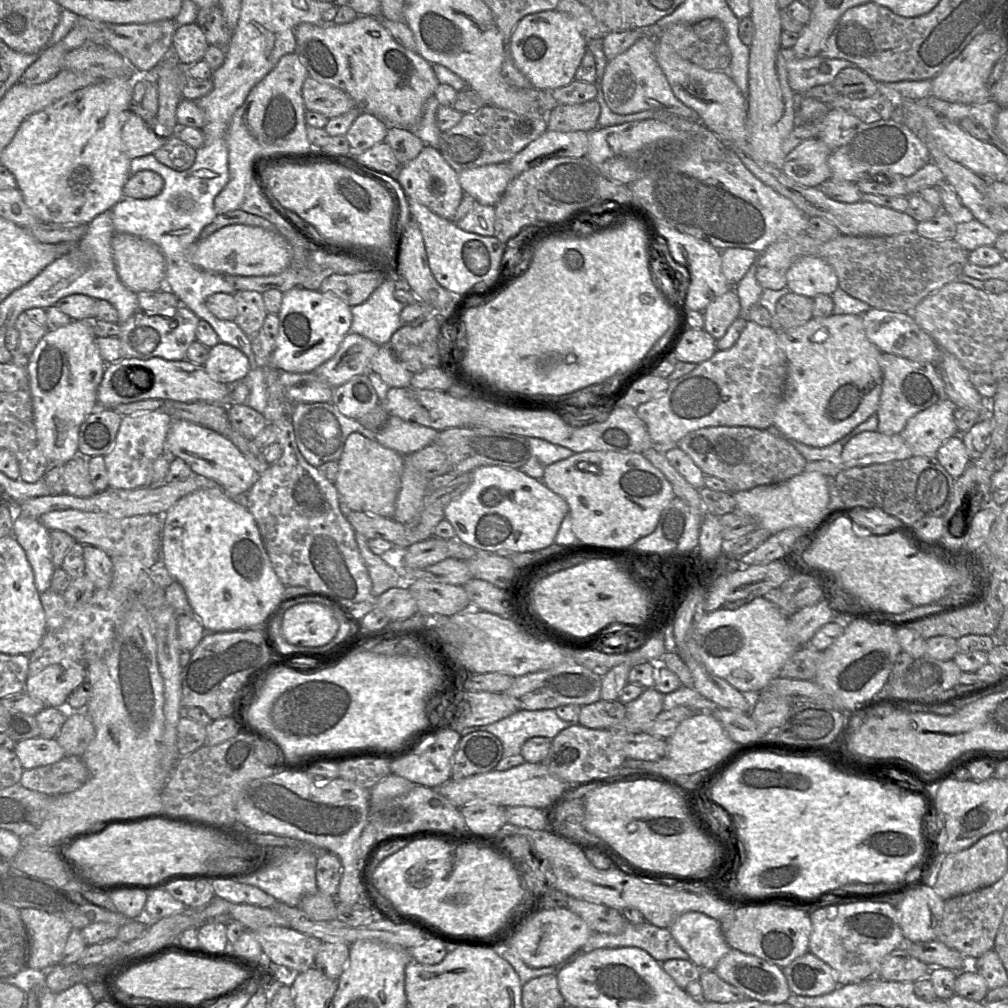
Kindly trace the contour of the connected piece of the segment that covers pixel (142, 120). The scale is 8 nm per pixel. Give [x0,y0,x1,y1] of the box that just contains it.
[121,103,168,159]

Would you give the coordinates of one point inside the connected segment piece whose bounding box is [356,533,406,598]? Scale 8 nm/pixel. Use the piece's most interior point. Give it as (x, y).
(383, 576)

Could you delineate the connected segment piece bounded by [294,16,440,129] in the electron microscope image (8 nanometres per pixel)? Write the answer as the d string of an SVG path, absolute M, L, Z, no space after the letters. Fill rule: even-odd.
M358 16L354 21L341 25L302 23L295 28L294 35L295 53L310 77L343 90L354 100L359 111L373 114L390 126L414 128L422 117L425 102L434 95L440 84L432 64L419 53L396 42L378 17Z

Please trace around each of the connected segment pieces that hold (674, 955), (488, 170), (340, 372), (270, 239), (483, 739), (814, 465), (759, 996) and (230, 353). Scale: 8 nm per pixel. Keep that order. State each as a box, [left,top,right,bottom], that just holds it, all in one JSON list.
[[550,920,690,971],[458,162,512,206],[313,332,379,388],[191,224,292,276],[451,731,503,780],[804,431,911,477],[714,948,791,1004],[203,342,251,384]]

